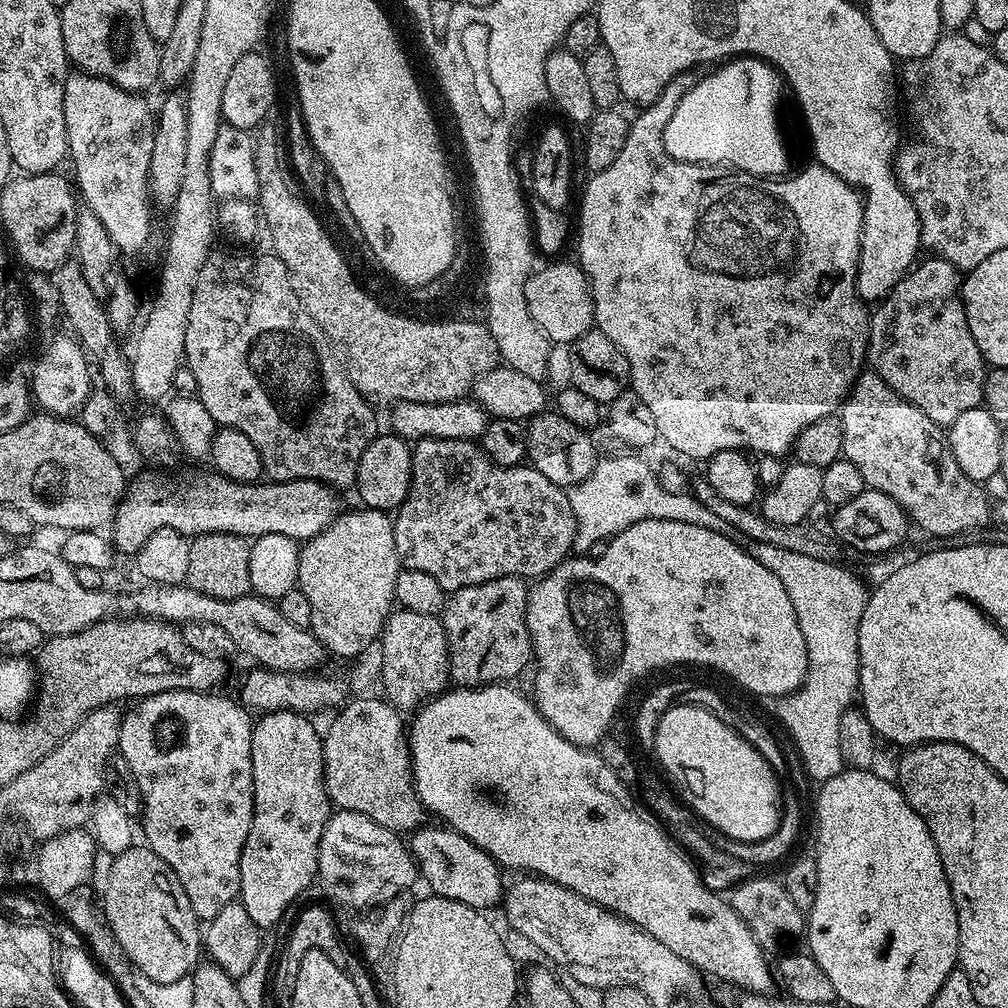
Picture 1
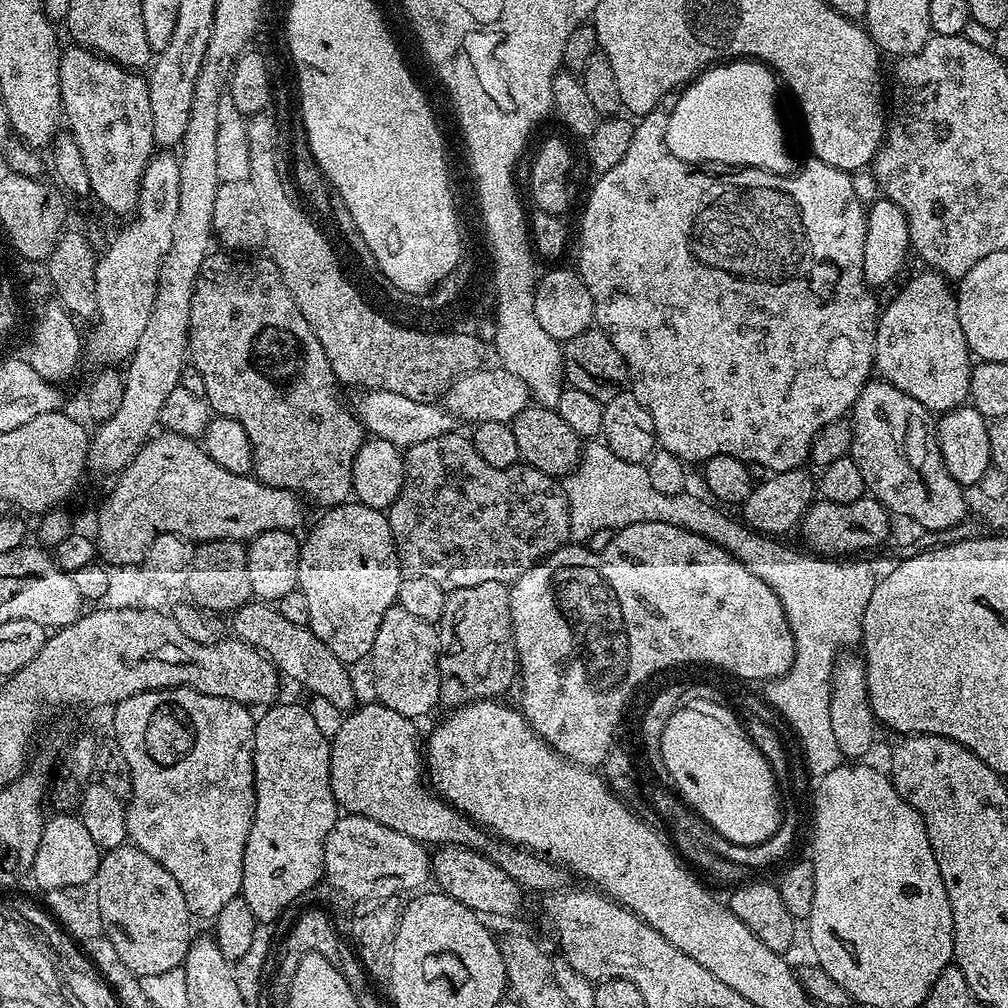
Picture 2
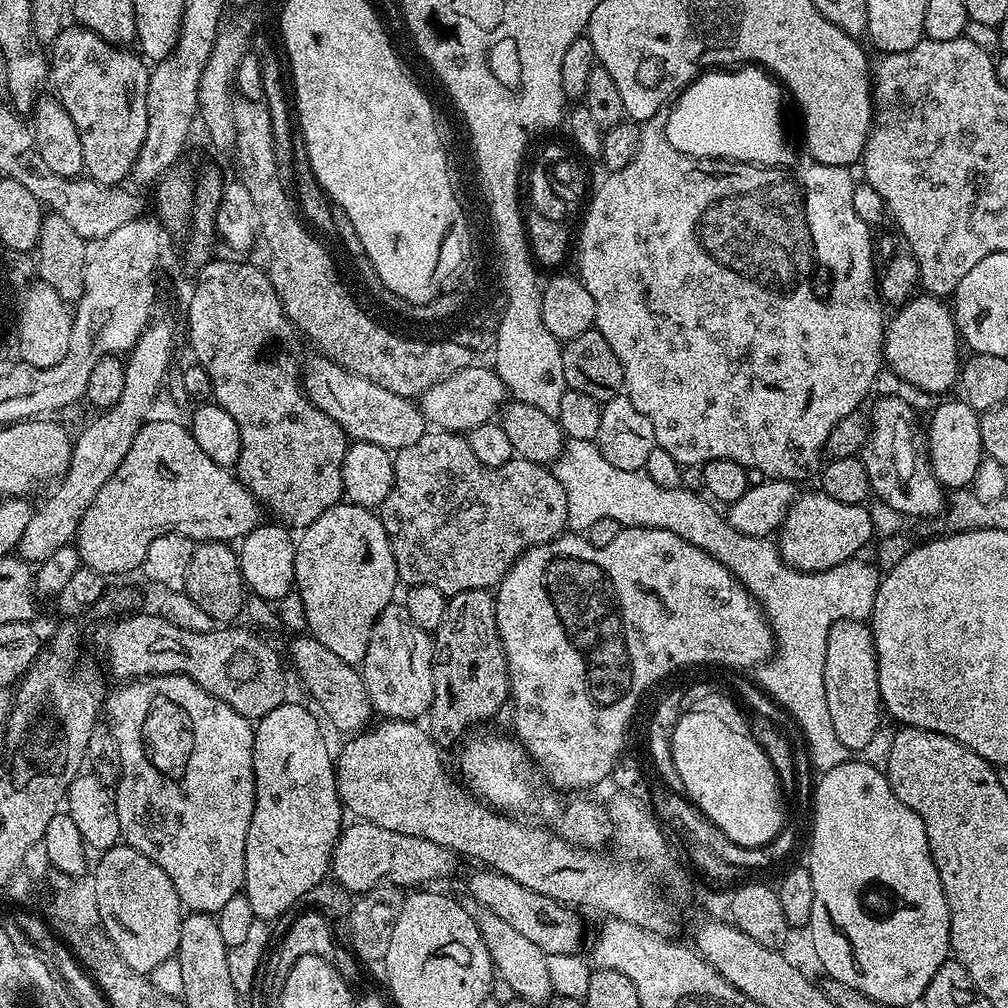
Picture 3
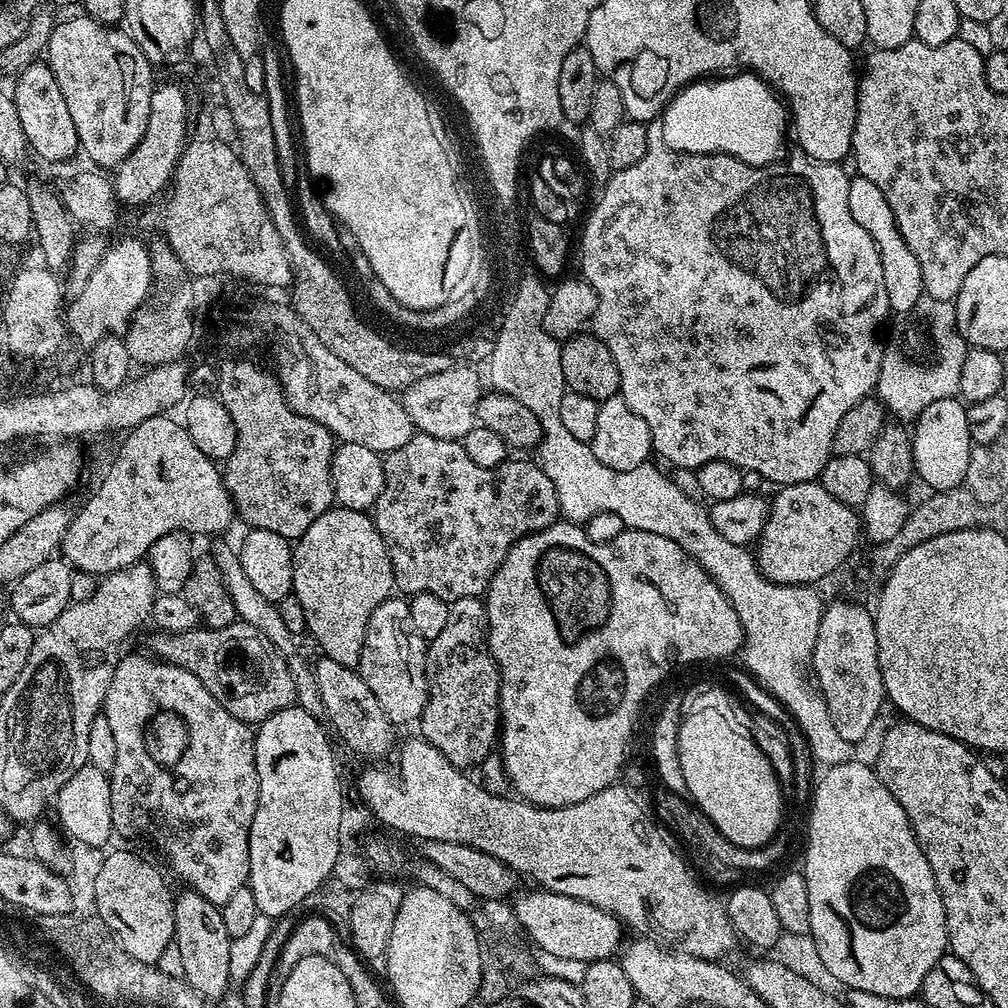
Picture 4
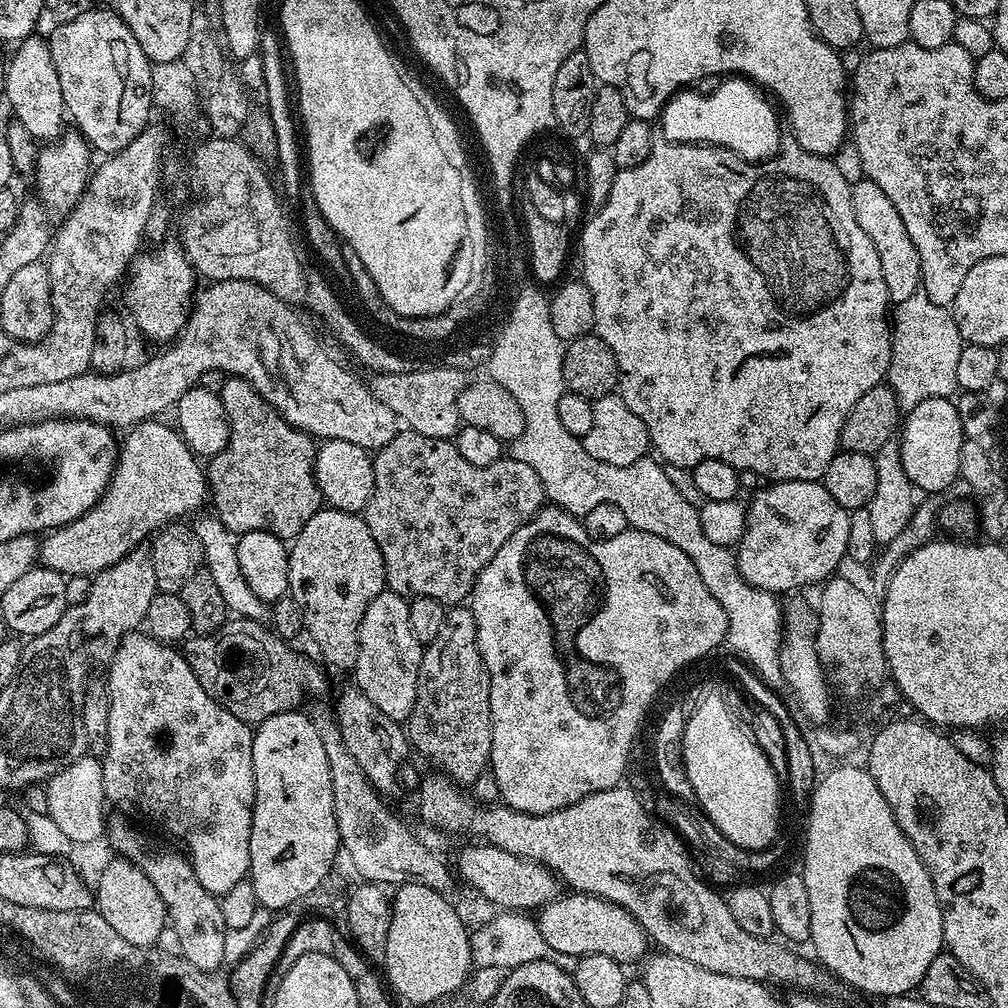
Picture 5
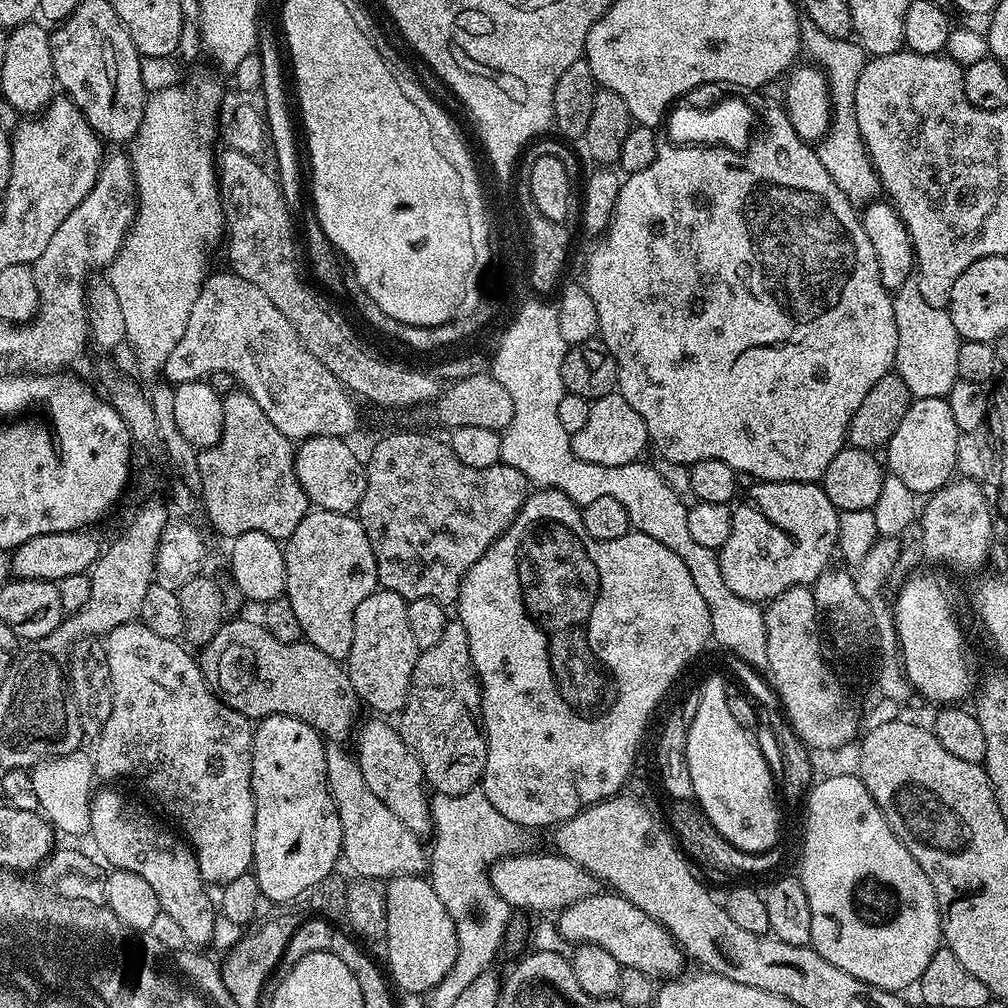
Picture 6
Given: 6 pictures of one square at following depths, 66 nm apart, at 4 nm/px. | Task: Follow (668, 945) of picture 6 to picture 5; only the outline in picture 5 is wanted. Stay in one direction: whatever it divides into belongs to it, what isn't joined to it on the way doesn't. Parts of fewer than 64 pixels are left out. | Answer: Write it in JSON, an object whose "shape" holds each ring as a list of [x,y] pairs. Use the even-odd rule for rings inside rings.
{"shape":[[[582,892],[561,894],[557,900],[552,900],[539,909],[538,923],[542,938],[546,938],[546,943],[558,950],[558,954],[570,954],[577,958],[606,954],[606,958],[614,958],[625,966],[631,965],[631,960],[639,961],[645,955],[644,927],[622,906],[597,896]]]}

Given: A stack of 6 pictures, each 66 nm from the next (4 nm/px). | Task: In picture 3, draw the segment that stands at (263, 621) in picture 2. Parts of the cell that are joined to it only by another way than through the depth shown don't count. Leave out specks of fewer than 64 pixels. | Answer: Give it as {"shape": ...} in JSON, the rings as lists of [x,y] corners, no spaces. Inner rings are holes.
{"shape":[[[300,634],[293,640],[296,641],[289,646],[288,656],[292,659],[305,690],[316,699],[315,707],[322,716],[324,711],[323,719],[328,719],[338,731],[344,732],[343,734],[355,734],[369,727],[374,709],[368,701],[363,675],[353,665],[342,662],[338,654],[326,650],[326,646],[322,646],[322,642],[318,642],[311,634]]]}

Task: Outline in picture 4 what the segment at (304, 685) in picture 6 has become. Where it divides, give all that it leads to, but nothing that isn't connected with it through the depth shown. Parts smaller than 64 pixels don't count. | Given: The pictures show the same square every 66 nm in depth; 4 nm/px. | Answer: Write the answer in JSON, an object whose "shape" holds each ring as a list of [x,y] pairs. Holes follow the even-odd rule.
{"shape":[[[237,622],[221,628],[197,626],[185,632],[153,631],[147,651],[157,660],[167,660],[182,670],[190,670],[234,718],[258,726],[278,710],[296,704],[296,683],[286,670],[284,656],[254,626]]]}

